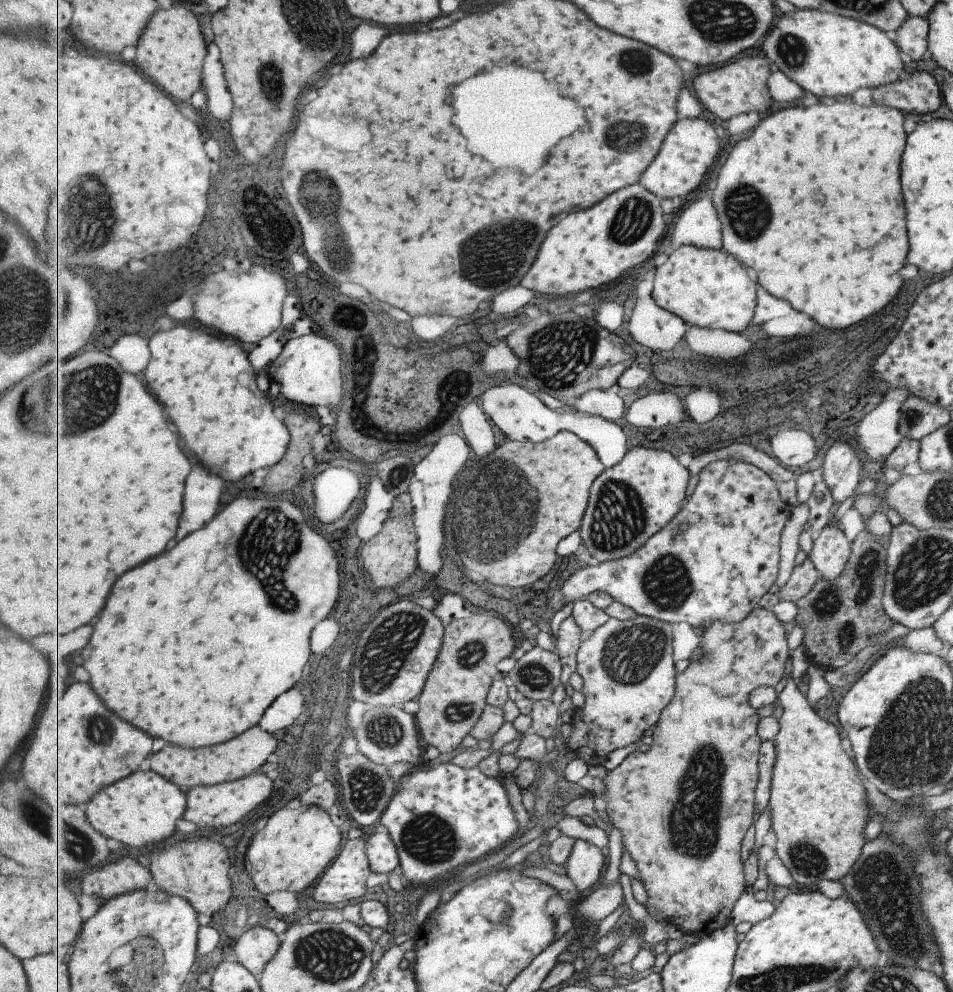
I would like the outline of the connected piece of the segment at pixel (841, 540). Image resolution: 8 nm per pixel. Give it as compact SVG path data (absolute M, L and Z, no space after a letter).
M836 526L823 527L817 538L810 557L818 572L819 578L824 581L837 579L846 568L845 562L850 558L849 544L841 530Z

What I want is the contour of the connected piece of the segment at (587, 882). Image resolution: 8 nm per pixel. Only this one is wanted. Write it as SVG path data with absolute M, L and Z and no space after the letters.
M577 839L565 868L576 890L587 892L599 882L605 864L607 862L605 862L601 848Z

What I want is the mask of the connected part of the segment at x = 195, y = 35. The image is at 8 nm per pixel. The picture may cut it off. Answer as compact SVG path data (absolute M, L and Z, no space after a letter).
M172 6L170 9L159 9L155 18L143 32L137 44L137 60L135 64L151 76L159 86L165 88L175 100L191 100L191 97L203 86L202 74L207 58L207 42L201 30L201 24L193 12L185 6Z

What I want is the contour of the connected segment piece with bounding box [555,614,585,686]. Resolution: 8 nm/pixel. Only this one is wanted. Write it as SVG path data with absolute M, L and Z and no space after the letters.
M571 614L560 625L556 639L556 646L561 657L561 680L562 685L569 682L569 678L578 670L578 652L582 646L585 633L577 624Z

